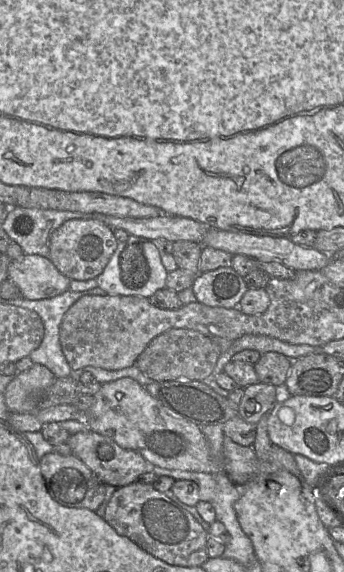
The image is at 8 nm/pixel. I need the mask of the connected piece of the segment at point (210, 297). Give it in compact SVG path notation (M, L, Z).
M231 266L196 274L192 289L198 302L210 307L239 308L248 287Z

